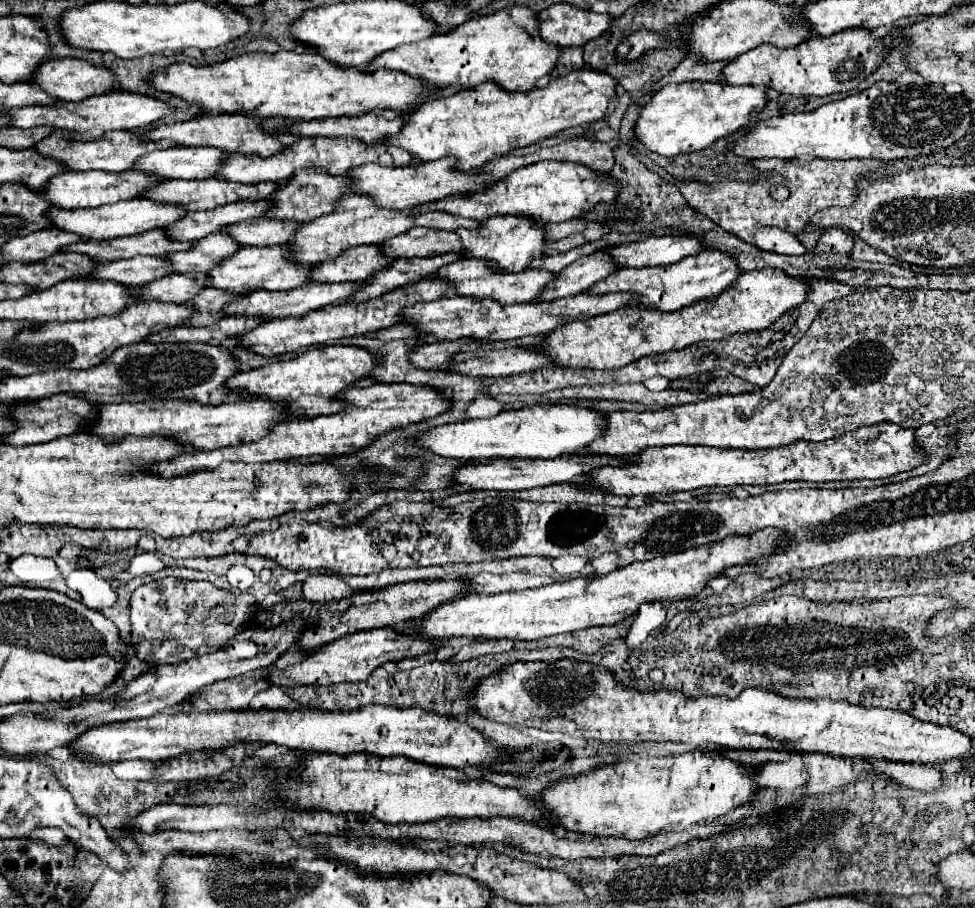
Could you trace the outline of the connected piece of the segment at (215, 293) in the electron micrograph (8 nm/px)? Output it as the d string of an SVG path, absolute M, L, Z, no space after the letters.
M214 288L200 290L190 300L190 306L198 306L198 314L194 314L194 322L190 322L190 324L192 326L214 326L214 322L224 318L222 304L226 304L234 298L238 298L238 294L230 294L230 292L214 290Z

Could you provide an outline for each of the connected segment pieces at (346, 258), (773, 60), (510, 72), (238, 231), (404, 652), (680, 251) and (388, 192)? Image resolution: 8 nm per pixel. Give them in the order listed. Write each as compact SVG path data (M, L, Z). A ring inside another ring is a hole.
M356 246L338 258L318 262L312 268L310 282L362 282L388 264L390 258L378 246Z
M842 30L834 36L810 36L794 48L778 50L774 46L758 46L728 62L722 70L726 84L768 86L780 94L790 96L828 96L836 92L850 92L862 78L870 76L882 64L890 48L890 36L872 38L868 30Z
M512 6L490 16L472 18L446 34L436 34L422 42L388 50L374 58L374 62L368 62L364 72L376 72L382 68L400 70L412 78L428 82L436 90L470 90L478 84L494 82L508 92L526 92L534 88L538 78L548 76L554 70L558 54L558 46L540 40L536 14L524 6Z
M254 218L254 222L238 222L238 226L230 226L230 230L222 230L224 234L230 234L236 238L240 246L276 246L286 244L298 224L290 220L266 220L266 218Z
M374 628L374 630L364 630L350 634L346 638L338 638L326 646L320 646L306 654L302 662L288 666L284 670L278 668L268 668L272 670L268 676L270 686L308 686L308 684L318 684L318 686L328 686L328 684L338 684L338 682L360 682L366 680L374 668L386 664L386 662L398 662L402 658L410 656L420 656L426 652L436 652L436 642L424 640L424 638L412 638L398 634L392 628Z
M662 236L646 238L632 244L606 246L604 252L612 256L618 268L644 268L644 266L666 266L678 262L684 256L698 254L704 248L700 238L692 236Z
M440 158L434 162L424 162L424 164L410 164L402 168L388 168L380 164L366 164L366 166L356 166L350 172L346 172L348 180L348 190L352 194L366 194L374 200L376 206L388 208L388 210L408 210L408 208L420 208L426 202L434 202L446 196L454 194L468 194L476 192L488 186L486 178L474 178L472 174L464 174L452 168L454 158Z

